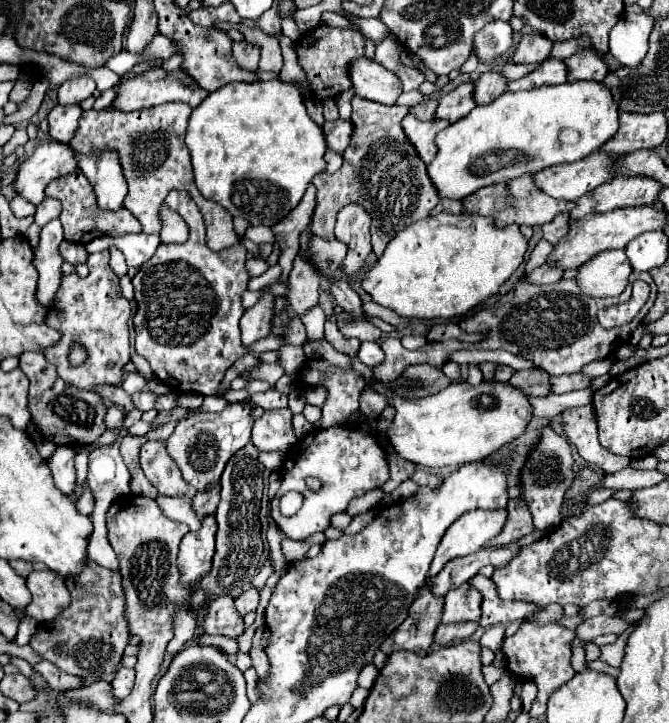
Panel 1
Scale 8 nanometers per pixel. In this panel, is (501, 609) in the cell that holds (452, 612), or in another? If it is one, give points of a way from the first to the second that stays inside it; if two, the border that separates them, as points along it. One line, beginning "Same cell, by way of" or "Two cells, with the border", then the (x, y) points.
Two cells, with the border (469, 581), (471, 583), (471, 586), (479, 590), (479, 592), (483, 595), (483, 603), (481, 604), (482, 616), (479, 620)

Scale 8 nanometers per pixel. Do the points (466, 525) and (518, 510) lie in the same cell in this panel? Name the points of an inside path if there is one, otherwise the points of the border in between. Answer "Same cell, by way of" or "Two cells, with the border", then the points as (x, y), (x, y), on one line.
Two cells, with the border (486, 546), (493, 538), (496, 538), (501, 533), (501, 530), (503, 530), (503, 528), (505, 527), (508, 518), (507, 507)

